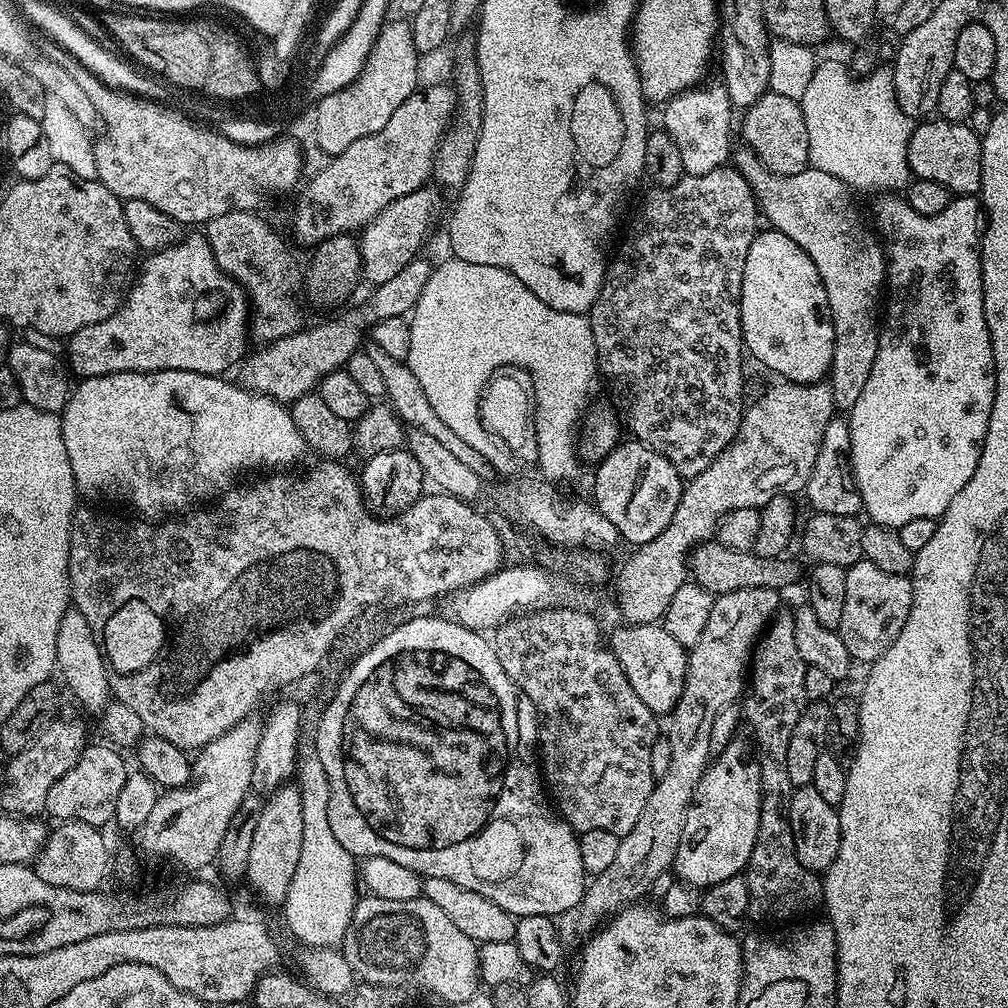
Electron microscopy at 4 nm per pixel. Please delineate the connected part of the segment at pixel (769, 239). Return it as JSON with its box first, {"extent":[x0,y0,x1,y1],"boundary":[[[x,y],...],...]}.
{"extent":[740,230,834,384],"boundary":[[[771,230],[768,232],[757,232],[754,242],[750,242],[750,250],[746,254],[746,270],[742,270],[742,294],[740,295],[740,317],[742,318],[742,330],[744,331],[744,346],[749,357],[752,356],[756,360],[761,360],[766,367],[772,372],[777,372],[781,381],[790,384],[815,384],[823,381],[829,375],[832,359],[834,358],[834,322],[830,314],[830,306],[826,298],[826,286],[822,286],[822,278],[818,274],[818,266],[814,266],[814,262],[810,262],[810,258],[806,254],[806,250],[802,250],[802,246],[798,246],[798,242],[794,242],[790,238],[786,238],[786,234]]]}

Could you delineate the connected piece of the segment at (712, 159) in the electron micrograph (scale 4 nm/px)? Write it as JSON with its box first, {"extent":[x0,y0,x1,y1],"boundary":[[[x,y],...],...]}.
{"extent":[663,82,734,176],"boundary":[[[716,82],[709,88],[697,86],[686,92],[679,92],[663,105],[663,131],[674,138],[674,146],[678,146],[682,157],[682,166],[689,176],[710,174],[710,170],[718,170],[729,163],[734,152],[732,144],[732,115],[734,109],[728,91],[723,83]]]}

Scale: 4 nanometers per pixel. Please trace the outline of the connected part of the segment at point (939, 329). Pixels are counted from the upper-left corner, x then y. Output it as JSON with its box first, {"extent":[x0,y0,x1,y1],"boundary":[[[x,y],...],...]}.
{"extent":[846,194,996,530],"boundary":[[[884,194],[884,195],[881,195],[881,196],[884,196],[884,197],[882,197],[882,198],[881,198],[881,200],[880,200],[880,201],[878,201],[878,202],[877,202],[877,204],[876,204],[876,224],[875,224],[875,223],[874,223],[874,228],[875,228],[875,231],[876,231],[876,232],[877,232],[877,233],[878,233],[878,236],[879,236],[879,239],[880,239],[880,240],[881,240],[881,241],[882,241],[882,247],[883,247],[883,249],[884,249],[884,259],[885,259],[885,261],[886,261],[886,280],[887,280],[887,284],[886,284],[886,308],[887,308],[887,304],[888,304],[888,320],[887,320],[887,316],[886,316],[886,323],[885,323],[885,324],[884,324],[884,325],[883,325],[883,327],[881,327],[881,330],[880,330],[880,341],[879,341],[879,342],[878,342],[878,354],[877,354],[877,355],[876,355],[876,357],[875,357],[875,358],[874,358],[874,366],[873,366],[873,367],[872,367],[872,369],[871,369],[871,370],[870,370],[870,378],[866,378],[866,386],[865,386],[865,388],[864,388],[864,389],[863,389],[863,390],[862,390],[862,394],[858,394],[858,402],[854,402],[854,406],[853,406],[853,407],[852,407],[852,410],[851,410],[851,412],[849,412],[849,413],[847,413],[847,416],[846,416],[846,419],[847,419],[847,422],[848,422],[848,429],[849,429],[849,430],[850,430],[850,459],[851,459],[851,462],[852,462],[852,478],[853,478],[853,480],[855,480],[855,481],[856,481],[856,488],[857,488],[857,489],[858,489],[858,491],[860,491],[860,502],[861,502],[861,505],[862,505],[862,512],[863,512],[863,515],[864,515],[864,516],[865,516],[865,517],[866,517],[866,516],[867,516],[867,515],[868,515],[868,516],[869,516],[869,517],[867,517],[867,519],[868,519],[868,520],[869,520],[869,521],[871,521],[871,523],[873,523],[873,524],[880,524],[880,525],[881,525],[881,526],[883,526],[883,527],[888,527],[888,528],[893,528],[893,529],[897,529],[897,530],[899,530],[899,529],[900,529],[900,528],[901,528],[901,527],[902,527],[902,526],[906,526],[906,522],[910,522],[910,521],[912,521],[912,519],[914,519],[914,518],[930,518],[930,519],[931,519],[931,520],[936,520],[936,519],[937,519],[937,518],[940,518],[940,517],[943,517],[943,515],[944,515],[944,511],[945,511],[945,510],[946,510],[946,509],[948,509],[948,507],[949,507],[949,506],[950,506],[950,502],[954,502],[954,498],[955,498],[955,497],[956,497],[956,495],[958,495],[958,493],[959,493],[959,492],[960,492],[960,491],[961,491],[961,490],[962,490],[962,486],[966,486],[966,482],[970,482],[970,478],[974,478],[974,470],[975,470],[975,469],[976,469],[976,467],[978,467],[978,458],[979,458],[979,457],[980,457],[980,455],[981,455],[981,454],[982,454],[982,446],[983,446],[983,445],[984,445],[984,439],[985,439],[985,438],[986,438],[986,430],[987,430],[987,429],[988,429],[988,427],[989,427],[989,426],[990,426],[990,410],[994,410],[994,398],[995,398],[995,397],[996,397],[996,367],[995,367],[995,366],[994,366],[994,350],[993,350],[993,349],[992,349],[992,339],[991,339],[991,338],[990,338],[990,330],[989,330],[989,329],[988,329],[988,327],[987,327],[987,326],[986,326],[986,314],[985,314],[985,313],[984,313],[984,283],[983,283],[983,282],[982,282],[982,266],[981,266],[981,265],[980,265],[980,238],[981,238],[981,235],[982,235],[982,233],[983,233],[983,230],[984,230],[984,226],[985,226],[985,223],[986,223],[986,213],[985,213],[985,211],[984,211],[984,209],[983,209],[983,207],[982,207],[982,204],[981,204],[981,201],[980,201],[980,200],[979,200],[979,199],[977,199],[977,197],[976,197],[976,196],[956,196],[956,197],[955,197],[955,198],[953,198],[953,200],[951,200],[951,201],[950,201],[950,202],[949,202],[949,203],[948,203],[948,205],[947,205],[947,206],[946,206],[946,210],[942,210],[942,214],[934,214],[934,215],[933,215],[933,216],[923,216],[923,215],[922,215],[922,214],[918,214],[918,213],[917,213],[917,212],[916,212],[916,211],[915,211],[915,210],[914,210],[914,209],[913,209],[913,208],[912,208],[912,207],[911,207],[911,206],[910,206],[910,205],[908,205],[908,201],[907,201],[907,199],[904,199],[904,198],[901,198],[901,197],[900,197],[900,200],[899,200],[899,198],[898,198],[898,197],[896,197],[896,196],[899,196],[899,195],[896,195],[896,194]]]}

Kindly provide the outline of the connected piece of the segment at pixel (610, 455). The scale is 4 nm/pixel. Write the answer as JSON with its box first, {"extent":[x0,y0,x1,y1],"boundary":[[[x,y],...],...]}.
{"extent":[591,438,685,546],"boundary":[[[635,438],[626,440],[617,443],[595,465],[591,499],[602,518],[614,526],[621,541],[629,540],[632,546],[639,546],[658,538],[658,534],[670,526],[670,518],[674,518],[674,510],[678,510],[685,481],[678,470],[662,458],[662,454],[650,450]]]}

